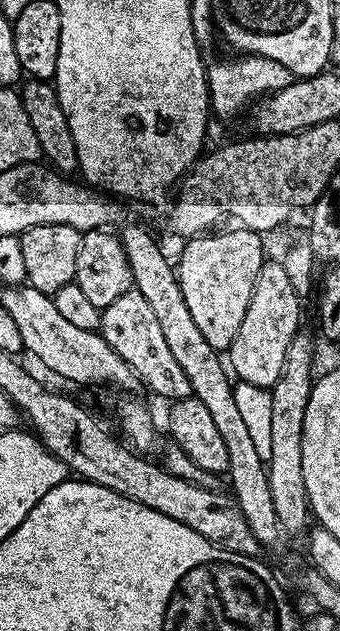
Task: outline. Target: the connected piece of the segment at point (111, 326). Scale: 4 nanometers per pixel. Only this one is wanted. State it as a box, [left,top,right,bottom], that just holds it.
[100,287,192,402]

